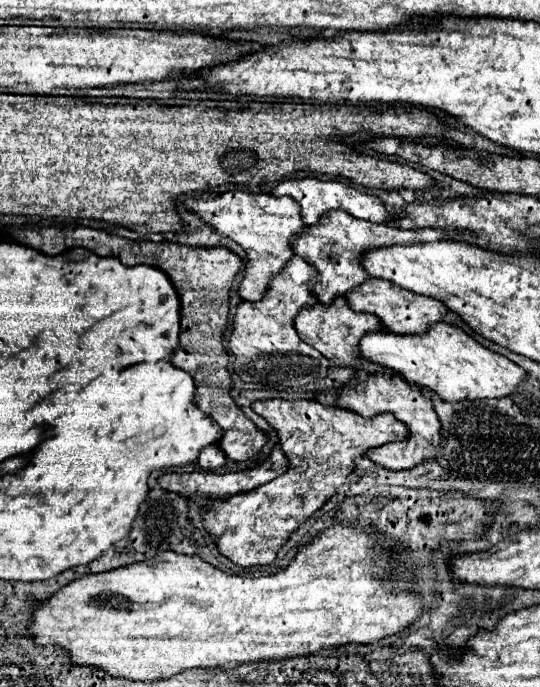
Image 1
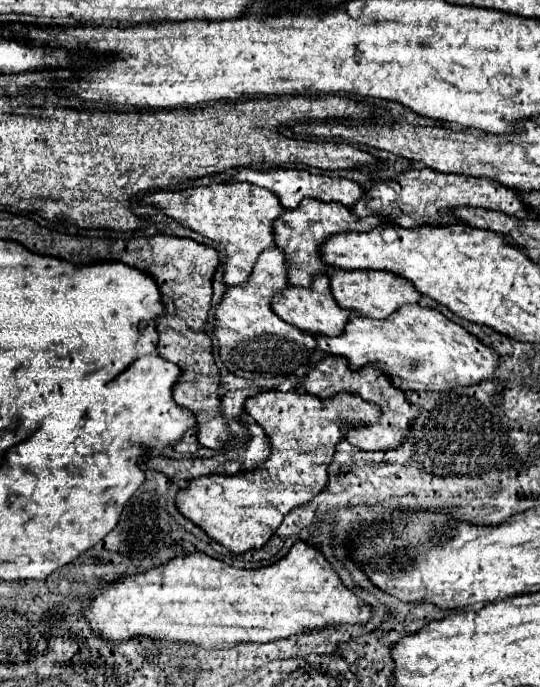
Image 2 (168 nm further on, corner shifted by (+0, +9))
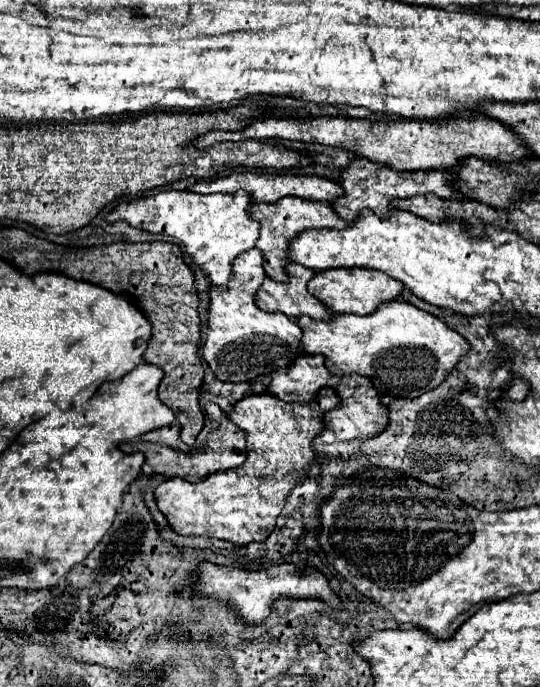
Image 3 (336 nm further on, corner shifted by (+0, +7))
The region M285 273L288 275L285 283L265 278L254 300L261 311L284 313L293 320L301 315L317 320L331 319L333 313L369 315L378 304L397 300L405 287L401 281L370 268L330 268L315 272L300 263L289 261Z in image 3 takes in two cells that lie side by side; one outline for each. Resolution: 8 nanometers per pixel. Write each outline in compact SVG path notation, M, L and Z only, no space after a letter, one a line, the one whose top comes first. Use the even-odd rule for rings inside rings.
M289 261L285 266L285 273L288 275L285 283L265 278L254 295L256 306L261 311L284 313L293 320L301 315L308 315L317 320L331 319L333 314L330 310L307 289L315 271L300 263Z
M330 268L315 272L307 284L307 289L330 312L339 314L369 315L378 304L388 303L399 298L405 287L401 281L386 275L382 271L370 268Z

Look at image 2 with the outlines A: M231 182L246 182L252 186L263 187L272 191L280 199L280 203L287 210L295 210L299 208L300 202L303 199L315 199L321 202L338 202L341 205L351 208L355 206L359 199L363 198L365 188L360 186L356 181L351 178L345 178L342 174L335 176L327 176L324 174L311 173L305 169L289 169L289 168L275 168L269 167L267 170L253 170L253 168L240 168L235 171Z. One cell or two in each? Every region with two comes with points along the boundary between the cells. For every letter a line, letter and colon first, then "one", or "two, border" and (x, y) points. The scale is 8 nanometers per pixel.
A: one

